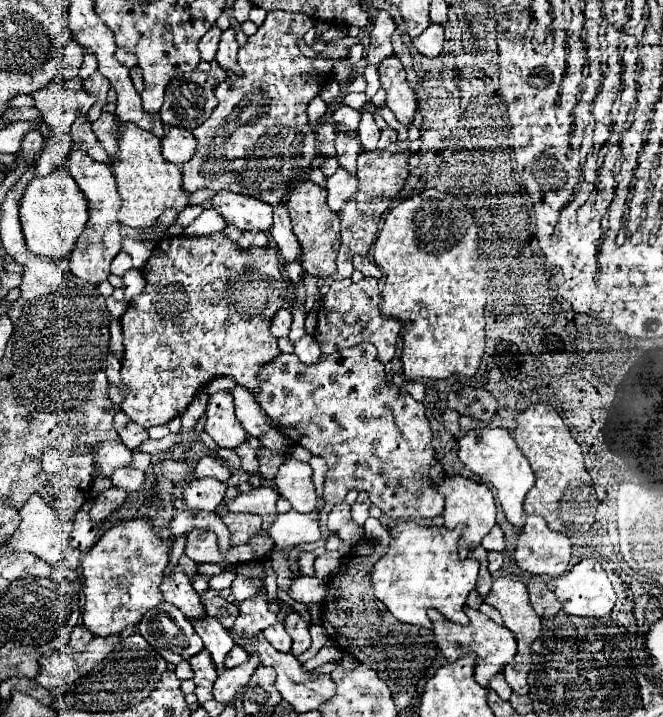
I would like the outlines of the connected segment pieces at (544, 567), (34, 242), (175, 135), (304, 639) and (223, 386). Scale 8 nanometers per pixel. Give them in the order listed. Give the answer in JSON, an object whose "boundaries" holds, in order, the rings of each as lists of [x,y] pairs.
{"boundaries":[[[[527,516],[515,548],[515,562],[531,574],[559,576],[571,560],[569,536],[555,532],[541,516]]],[[[61,166],[57,168],[57,172],[45,178],[33,178],[31,184],[27,184],[19,206],[19,216],[21,216],[25,244],[33,254],[47,258],[69,258],[77,238],[83,234],[87,226],[89,202],[77,188],[69,172],[65,172],[65,166]]],[[[163,126],[165,136],[161,138],[161,148],[163,148],[163,158],[169,160],[171,164],[183,166],[187,160],[193,156],[197,148],[197,138],[193,132],[185,128],[175,128],[175,126]]],[[[291,612],[285,618],[285,630],[293,640],[293,648],[291,654],[293,656],[301,656],[309,646],[311,646],[311,638],[309,638],[309,630],[307,630],[307,622],[303,622],[303,618],[297,612]]],[[[221,378],[221,380],[213,380],[209,386],[207,386],[207,394],[213,396],[217,390],[233,390],[235,386],[235,380],[229,380],[229,378]]]]}

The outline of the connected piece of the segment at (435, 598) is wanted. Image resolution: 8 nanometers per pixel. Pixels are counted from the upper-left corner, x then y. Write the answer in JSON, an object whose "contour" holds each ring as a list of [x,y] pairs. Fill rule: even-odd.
{"contour":[[[399,522],[391,528],[391,546],[389,552],[373,566],[373,588],[375,588],[375,598],[381,600],[387,610],[401,622],[405,624],[415,624],[423,628],[431,628],[431,620],[427,616],[427,610],[435,608],[439,610],[445,618],[465,626],[469,624],[467,614],[463,612],[467,594],[475,588],[477,578],[479,578],[479,564],[477,560],[461,560],[457,552],[457,542],[461,538],[461,530],[447,530],[445,526],[419,526],[415,522]]]}

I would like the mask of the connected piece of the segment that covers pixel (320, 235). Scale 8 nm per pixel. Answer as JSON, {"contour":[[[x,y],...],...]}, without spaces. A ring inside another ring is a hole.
{"contour":[[[303,182],[289,194],[287,210],[293,222],[293,232],[297,234],[301,248],[305,250],[305,260],[301,262],[305,272],[321,278],[333,276],[337,252],[341,246],[341,234],[339,234],[339,216],[327,206],[327,190],[315,182]]]}

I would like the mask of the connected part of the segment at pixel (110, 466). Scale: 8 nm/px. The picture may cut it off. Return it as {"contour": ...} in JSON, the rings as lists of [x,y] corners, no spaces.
{"contour":[[[101,442],[93,446],[91,452],[93,452],[95,466],[99,470],[99,476],[105,476],[105,478],[111,478],[111,474],[117,468],[131,466],[131,458],[133,458],[133,452],[127,450],[123,442]]]}

